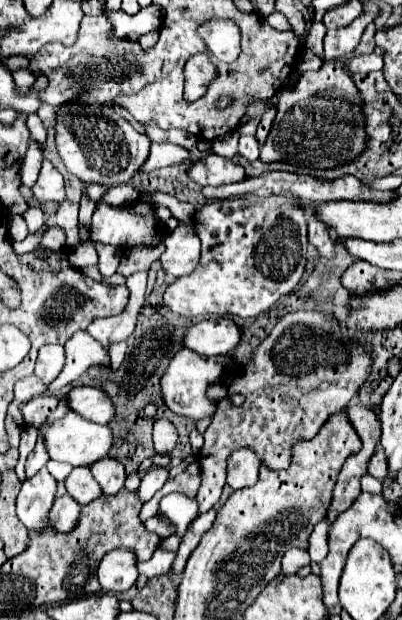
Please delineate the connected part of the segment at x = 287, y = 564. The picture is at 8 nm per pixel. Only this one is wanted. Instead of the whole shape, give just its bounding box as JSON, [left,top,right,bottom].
[282,547,310,575]

